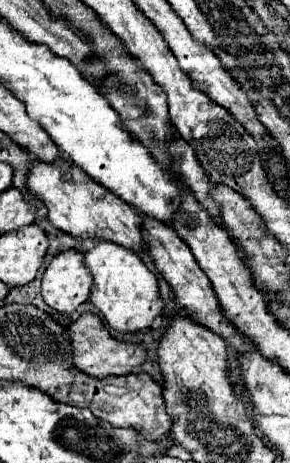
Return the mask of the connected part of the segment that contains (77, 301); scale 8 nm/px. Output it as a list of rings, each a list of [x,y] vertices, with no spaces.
[[[66,250],[50,262],[42,278],[44,302],[60,314],[74,312],[90,298],[92,274],[78,250]]]

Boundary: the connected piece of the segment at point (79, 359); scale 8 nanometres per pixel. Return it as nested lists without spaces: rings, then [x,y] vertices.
[[[82,312],[80,318],[68,326],[68,340],[72,342],[72,350],[74,350],[74,366],[88,376],[96,376],[96,378],[124,376],[146,360],[146,350],[142,346],[114,340],[108,328],[92,312]]]

